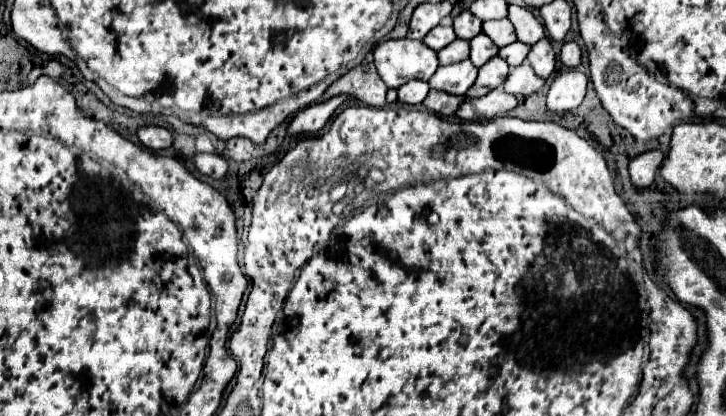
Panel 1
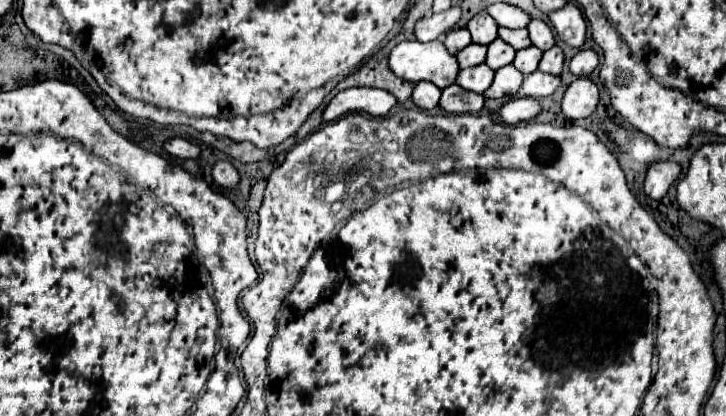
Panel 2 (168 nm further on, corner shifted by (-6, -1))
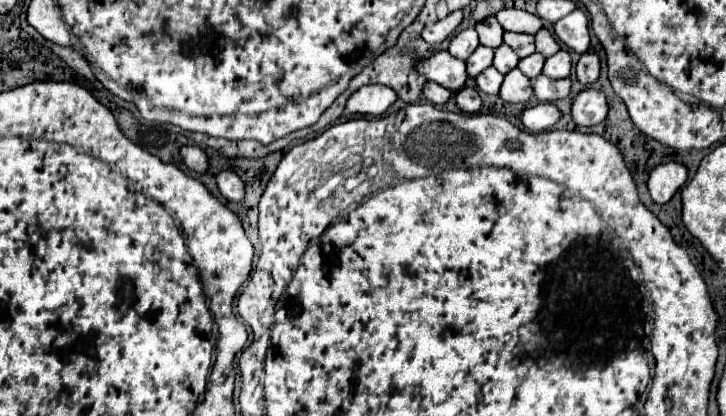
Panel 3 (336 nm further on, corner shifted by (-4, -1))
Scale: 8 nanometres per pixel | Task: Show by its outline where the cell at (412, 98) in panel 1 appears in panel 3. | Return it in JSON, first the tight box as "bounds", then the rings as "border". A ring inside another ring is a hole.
{"bounds":[423,82,453,106],"border":[[[427,82],[425,88],[423,88],[423,96],[435,106],[443,106],[453,96],[453,92],[443,88],[443,86],[439,86],[437,82]]]}

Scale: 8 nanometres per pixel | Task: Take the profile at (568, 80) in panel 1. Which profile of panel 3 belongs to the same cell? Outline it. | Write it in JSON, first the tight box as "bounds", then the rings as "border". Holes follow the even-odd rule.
{"bounds":[573,88,607,126],"border":[[[587,88],[573,100],[573,120],[577,126],[595,126],[607,118],[607,98],[601,90]]]}

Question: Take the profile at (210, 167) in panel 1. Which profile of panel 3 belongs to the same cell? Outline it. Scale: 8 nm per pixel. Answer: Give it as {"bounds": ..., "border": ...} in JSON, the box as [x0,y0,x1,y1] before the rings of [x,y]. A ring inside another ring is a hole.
{"bounds":[217,172,245,202],"border":[[[219,172],[217,174],[217,184],[219,184],[219,190],[221,190],[223,198],[227,198],[229,202],[241,202],[243,200],[245,184],[235,172]]]}

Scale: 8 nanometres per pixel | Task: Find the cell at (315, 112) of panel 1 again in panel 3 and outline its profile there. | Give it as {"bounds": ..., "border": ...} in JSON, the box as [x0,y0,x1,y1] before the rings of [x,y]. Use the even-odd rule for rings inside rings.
{"bounds":[345,84,397,116],"border":[[[371,84],[363,86],[357,90],[349,100],[345,110],[349,114],[371,114],[371,116],[381,116],[387,112],[387,108],[397,100],[397,94],[381,84]]]}

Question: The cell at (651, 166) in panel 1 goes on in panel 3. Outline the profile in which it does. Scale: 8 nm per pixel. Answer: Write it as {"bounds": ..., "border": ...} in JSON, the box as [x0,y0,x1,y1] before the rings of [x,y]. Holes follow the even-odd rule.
{"bounds":[649,162,687,204],"border":[[[667,162],[657,168],[653,168],[649,176],[649,194],[655,204],[667,204],[673,194],[685,184],[687,180],[687,168],[677,162]]]}

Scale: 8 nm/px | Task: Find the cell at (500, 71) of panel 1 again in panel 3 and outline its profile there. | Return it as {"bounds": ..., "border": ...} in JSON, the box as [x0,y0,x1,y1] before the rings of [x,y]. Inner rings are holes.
{"bounds":[499,68,533,106],"border":[[[515,68],[515,70],[505,74],[505,80],[503,80],[499,96],[505,102],[525,104],[527,106],[531,102],[531,98],[533,98],[533,84],[525,74],[521,74],[519,68]]]}

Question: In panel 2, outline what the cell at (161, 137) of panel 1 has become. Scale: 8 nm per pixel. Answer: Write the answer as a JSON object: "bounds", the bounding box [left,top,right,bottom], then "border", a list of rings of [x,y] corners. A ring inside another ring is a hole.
{"bounds":[163,138,199,158],"border":[[[171,138],[163,144],[163,148],[171,156],[177,156],[177,158],[197,158],[199,156],[199,146],[195,146],[189,140],[183,140],[183,138]]]}

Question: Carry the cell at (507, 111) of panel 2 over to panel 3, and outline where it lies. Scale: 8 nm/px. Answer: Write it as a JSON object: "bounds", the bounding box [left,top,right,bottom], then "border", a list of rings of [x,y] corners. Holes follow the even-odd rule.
{"bounds":[521,104,561,132],"border":[[[537,104],[527,106],[521,114],[521,122],[531,132],[545,132],[561,120],[561,110],[555,104]]]}

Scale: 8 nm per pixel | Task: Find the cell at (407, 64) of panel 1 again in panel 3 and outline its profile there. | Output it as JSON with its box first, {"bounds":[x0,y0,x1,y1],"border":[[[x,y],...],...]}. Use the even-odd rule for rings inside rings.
{"bounds":[417,50,467,92],"border":[[[447,50],[433,52],[427,60],[417,60],[419,74],[425,74],[425,78],[435,80],[437,84],[449,88],[451,92],[457,92],[465,86],[467,70],[465,62],[459,58],[453,58]]]}

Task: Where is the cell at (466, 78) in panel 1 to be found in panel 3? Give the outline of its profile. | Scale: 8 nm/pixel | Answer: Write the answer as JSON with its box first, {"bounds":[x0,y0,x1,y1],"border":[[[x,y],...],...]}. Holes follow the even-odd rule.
{"bounds":[475,68,503,94],"border":[[[487,68],[485,72],[481,72],[475,80],[477,80],[477,86],[479,90],[487,92],[487,94],[499,94],[499,88],[501,88],[501,82],[503,82],[503,74],[497,72],[495,68]]]}

